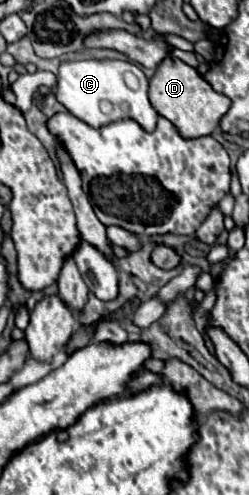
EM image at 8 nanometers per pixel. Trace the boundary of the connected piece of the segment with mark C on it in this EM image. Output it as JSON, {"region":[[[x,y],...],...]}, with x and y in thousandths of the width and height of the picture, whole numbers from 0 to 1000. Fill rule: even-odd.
{"region":[[[341,119],[341,123],[261,123],[229,143],[229,204],[293,228],[309,240],[341,244],[365,257],[414,257],[478,240],[534,240],[582,265],[614,265],[631,248],[631,224],[606,216],[590,196],[598,164],[574,143],[526,127],[486,119]],[[510,147],[550,160],[550,176],[518,176]]]}

